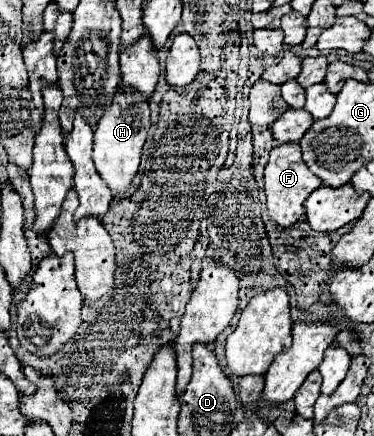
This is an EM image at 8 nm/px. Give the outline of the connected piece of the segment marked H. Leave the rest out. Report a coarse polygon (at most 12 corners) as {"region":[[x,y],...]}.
{"region":[[117,88],[93,128],[93,162],[113,194],[139,170],[149,102]]}

